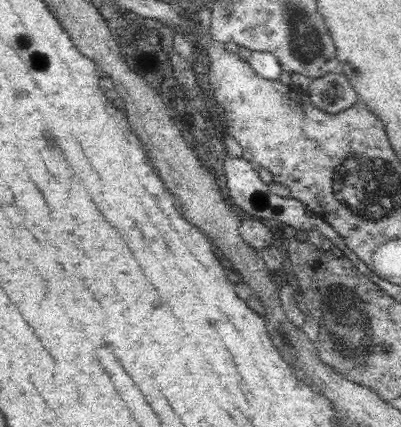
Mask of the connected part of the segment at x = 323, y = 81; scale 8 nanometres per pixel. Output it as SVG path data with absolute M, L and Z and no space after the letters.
M341 71L312 80L307 92L316 108L330 114L339 114L358 100L354 87Z

